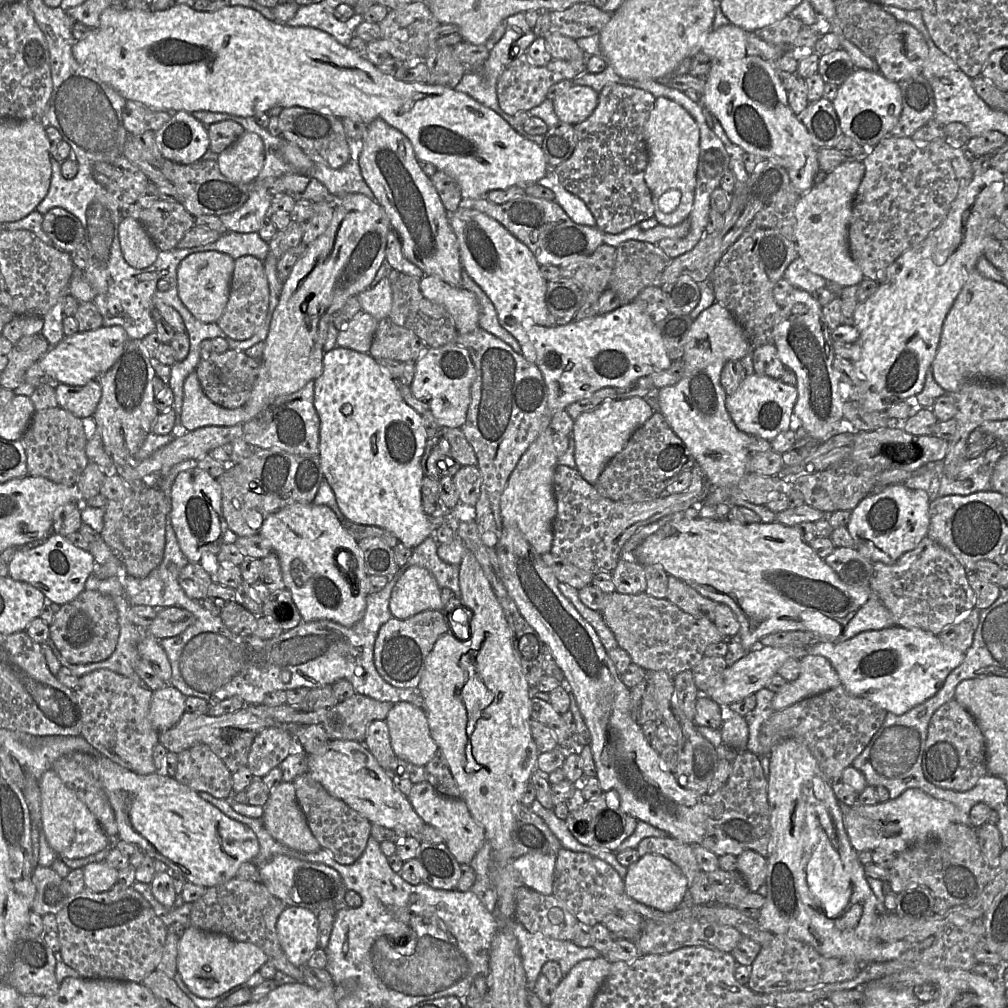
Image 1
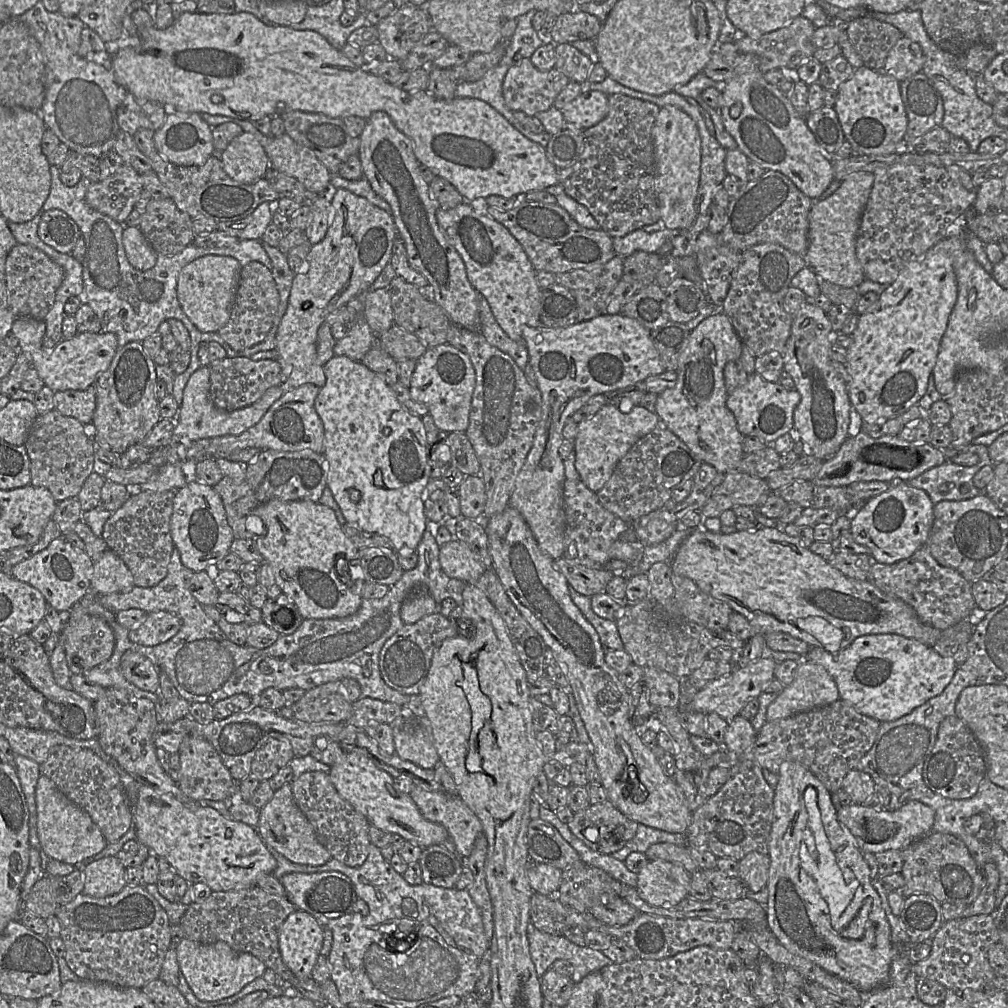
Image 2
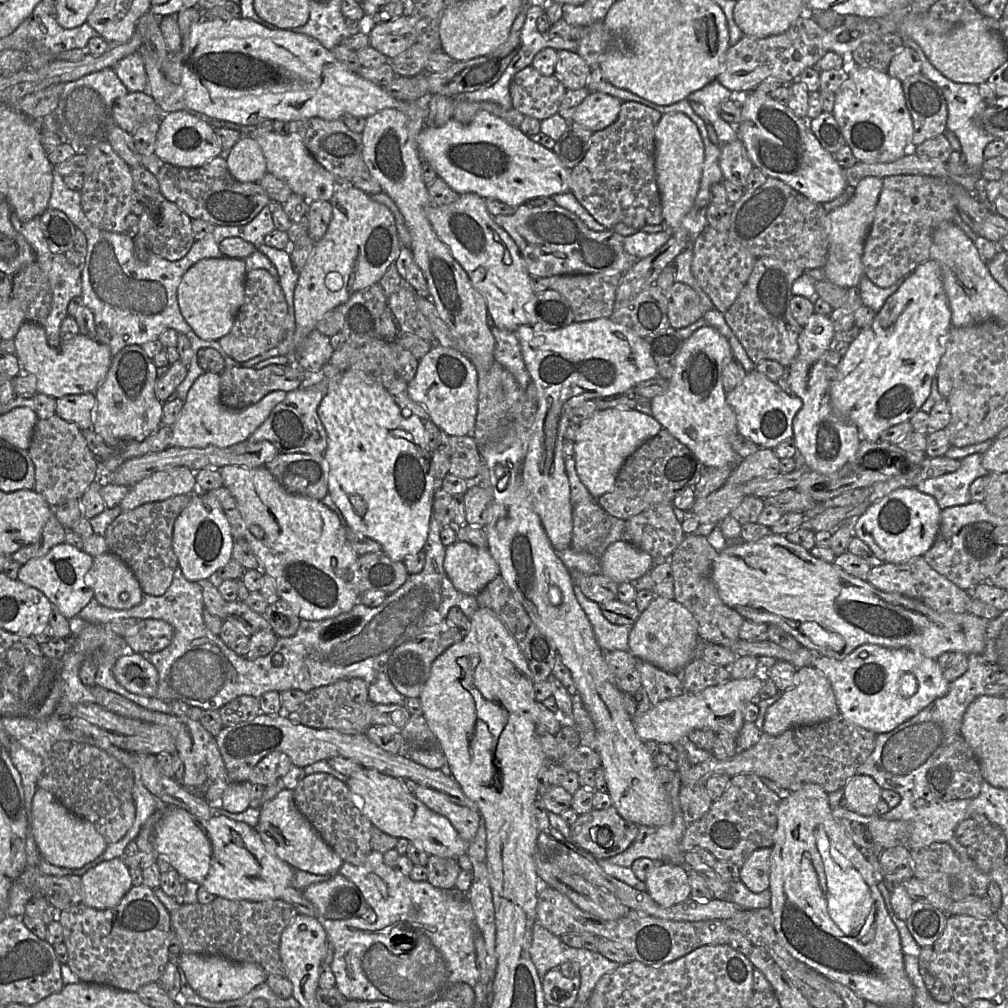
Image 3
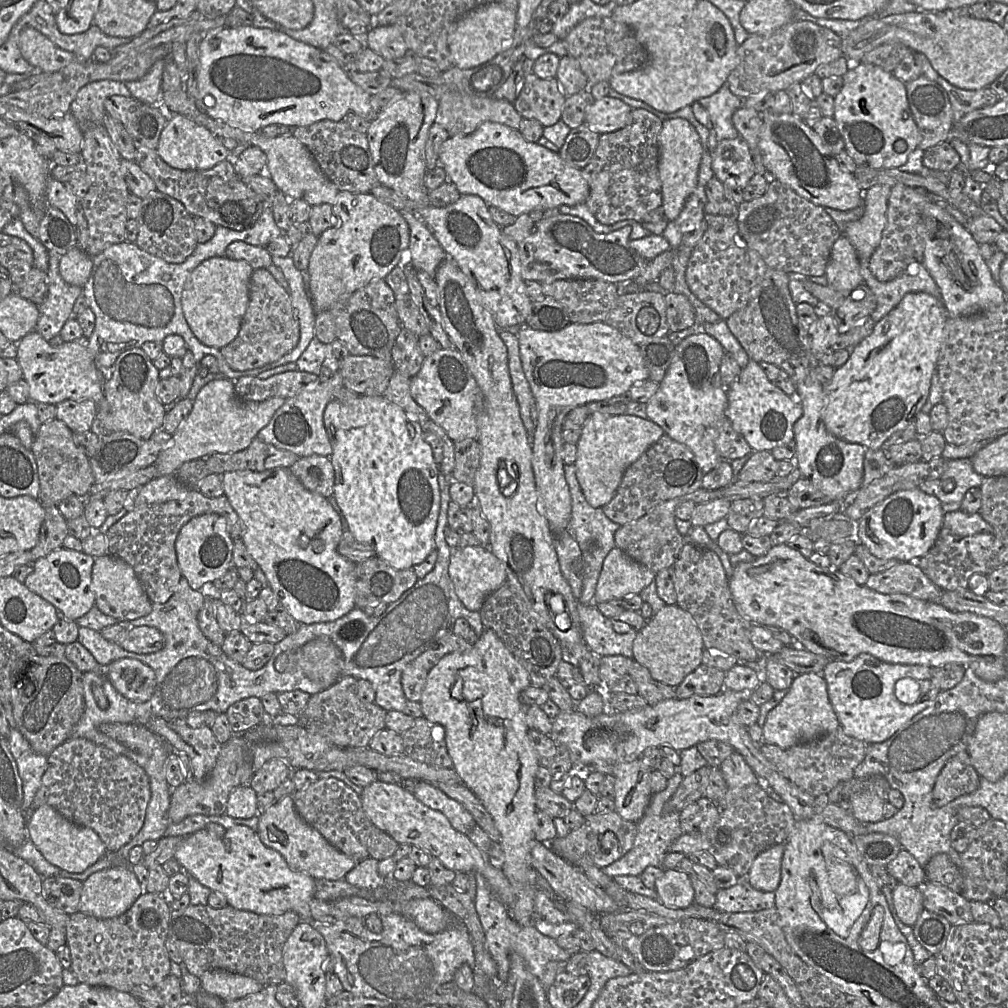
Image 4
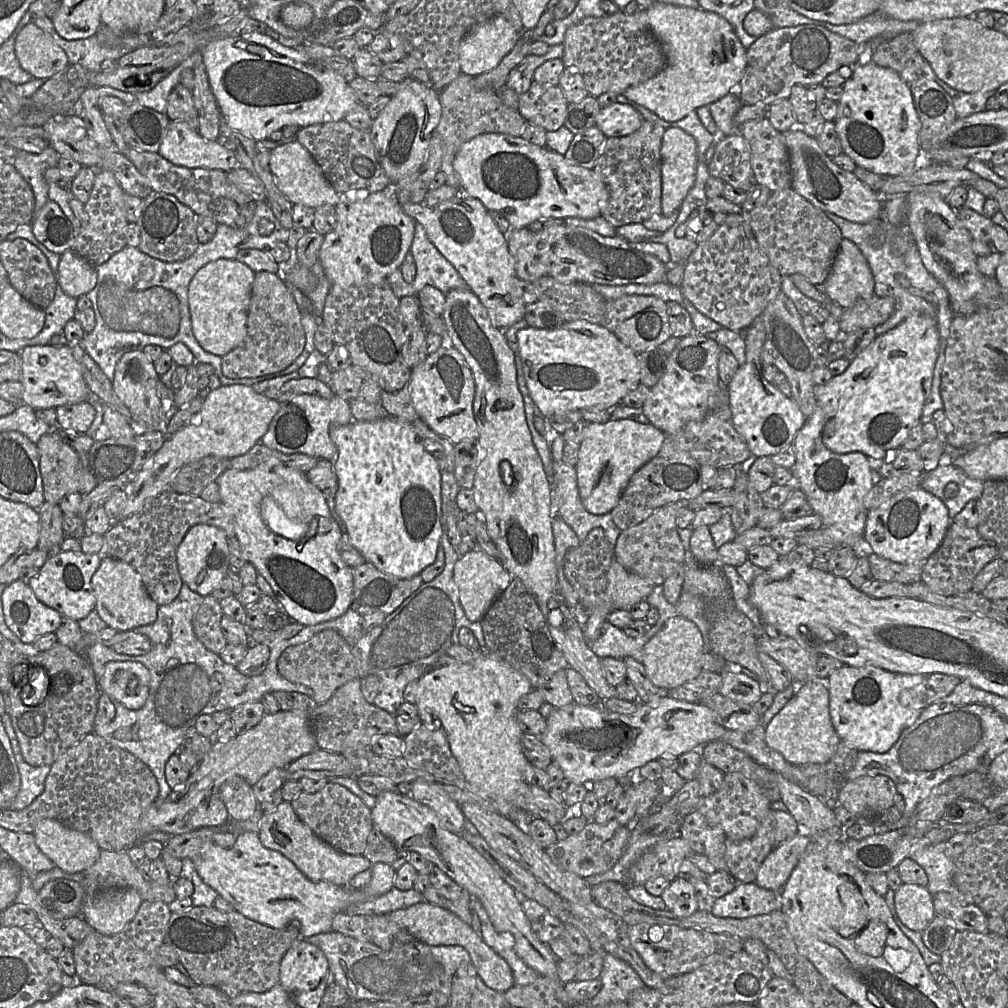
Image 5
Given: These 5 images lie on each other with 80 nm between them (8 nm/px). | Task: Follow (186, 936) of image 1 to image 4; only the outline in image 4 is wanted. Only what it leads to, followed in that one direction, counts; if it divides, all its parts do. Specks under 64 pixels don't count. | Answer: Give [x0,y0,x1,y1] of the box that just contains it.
[199,970,263,1001]

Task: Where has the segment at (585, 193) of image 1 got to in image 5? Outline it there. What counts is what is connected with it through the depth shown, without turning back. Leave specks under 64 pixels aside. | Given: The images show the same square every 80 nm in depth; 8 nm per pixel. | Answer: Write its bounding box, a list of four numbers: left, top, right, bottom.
[592,120,665,227]

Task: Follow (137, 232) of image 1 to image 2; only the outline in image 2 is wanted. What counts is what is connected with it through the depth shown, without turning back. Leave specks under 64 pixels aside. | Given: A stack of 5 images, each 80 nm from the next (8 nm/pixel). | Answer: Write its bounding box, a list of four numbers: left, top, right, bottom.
[122,227,158,271]

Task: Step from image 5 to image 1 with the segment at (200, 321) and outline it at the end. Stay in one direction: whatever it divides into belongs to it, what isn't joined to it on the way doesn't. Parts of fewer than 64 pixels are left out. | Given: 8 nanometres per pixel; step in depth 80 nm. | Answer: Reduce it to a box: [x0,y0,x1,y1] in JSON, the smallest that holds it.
[177,250,235,323]

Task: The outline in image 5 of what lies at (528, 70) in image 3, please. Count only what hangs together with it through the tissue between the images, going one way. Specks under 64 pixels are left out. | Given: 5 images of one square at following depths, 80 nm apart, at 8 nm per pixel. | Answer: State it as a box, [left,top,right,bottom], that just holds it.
[518,80,568,131]

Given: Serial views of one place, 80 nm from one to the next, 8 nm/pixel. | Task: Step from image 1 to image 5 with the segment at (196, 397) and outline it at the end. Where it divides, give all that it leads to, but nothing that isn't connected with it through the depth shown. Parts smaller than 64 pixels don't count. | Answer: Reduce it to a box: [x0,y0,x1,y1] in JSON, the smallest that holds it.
[120,385,282,520]

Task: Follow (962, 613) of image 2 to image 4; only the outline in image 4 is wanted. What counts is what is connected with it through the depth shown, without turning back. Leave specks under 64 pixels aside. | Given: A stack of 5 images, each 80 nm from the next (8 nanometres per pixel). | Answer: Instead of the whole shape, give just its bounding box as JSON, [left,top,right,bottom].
[865,562,944,603]

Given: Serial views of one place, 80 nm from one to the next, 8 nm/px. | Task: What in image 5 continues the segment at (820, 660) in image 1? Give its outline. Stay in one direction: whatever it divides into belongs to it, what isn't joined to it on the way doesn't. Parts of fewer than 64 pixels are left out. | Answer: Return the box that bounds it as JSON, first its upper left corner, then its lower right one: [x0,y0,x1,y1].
[764,679,841,767]

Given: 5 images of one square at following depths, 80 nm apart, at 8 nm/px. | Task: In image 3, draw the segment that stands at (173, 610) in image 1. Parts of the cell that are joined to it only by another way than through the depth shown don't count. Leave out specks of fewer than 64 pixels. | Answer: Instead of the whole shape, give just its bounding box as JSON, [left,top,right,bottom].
[124,619,173,653]

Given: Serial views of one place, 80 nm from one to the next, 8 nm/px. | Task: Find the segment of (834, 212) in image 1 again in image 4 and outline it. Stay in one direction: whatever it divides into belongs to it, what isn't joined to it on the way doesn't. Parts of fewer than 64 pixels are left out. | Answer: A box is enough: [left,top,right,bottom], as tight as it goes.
[842,185,890,264]

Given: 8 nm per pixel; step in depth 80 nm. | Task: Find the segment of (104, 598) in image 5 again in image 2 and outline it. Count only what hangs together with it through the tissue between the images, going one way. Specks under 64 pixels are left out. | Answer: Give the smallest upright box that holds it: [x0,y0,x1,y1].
[91,549,135,594]

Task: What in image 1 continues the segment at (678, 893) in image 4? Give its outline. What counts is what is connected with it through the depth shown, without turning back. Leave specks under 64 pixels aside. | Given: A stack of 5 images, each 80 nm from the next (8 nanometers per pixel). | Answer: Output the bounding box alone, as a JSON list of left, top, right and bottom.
[625,854,689,912]

